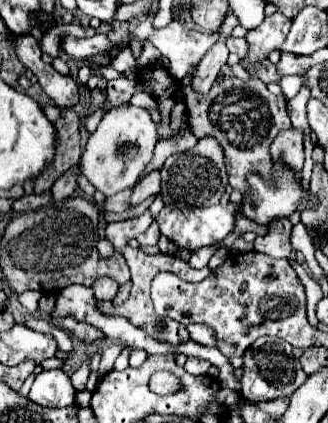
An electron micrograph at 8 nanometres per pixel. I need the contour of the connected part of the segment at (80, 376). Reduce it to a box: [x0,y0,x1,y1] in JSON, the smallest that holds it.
[70,356,92,392]

